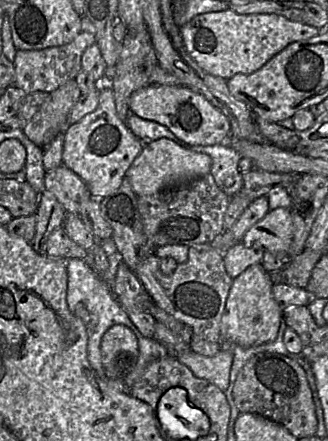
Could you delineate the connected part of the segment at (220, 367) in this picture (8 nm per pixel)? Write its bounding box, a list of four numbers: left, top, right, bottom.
[178,349,234,392]

